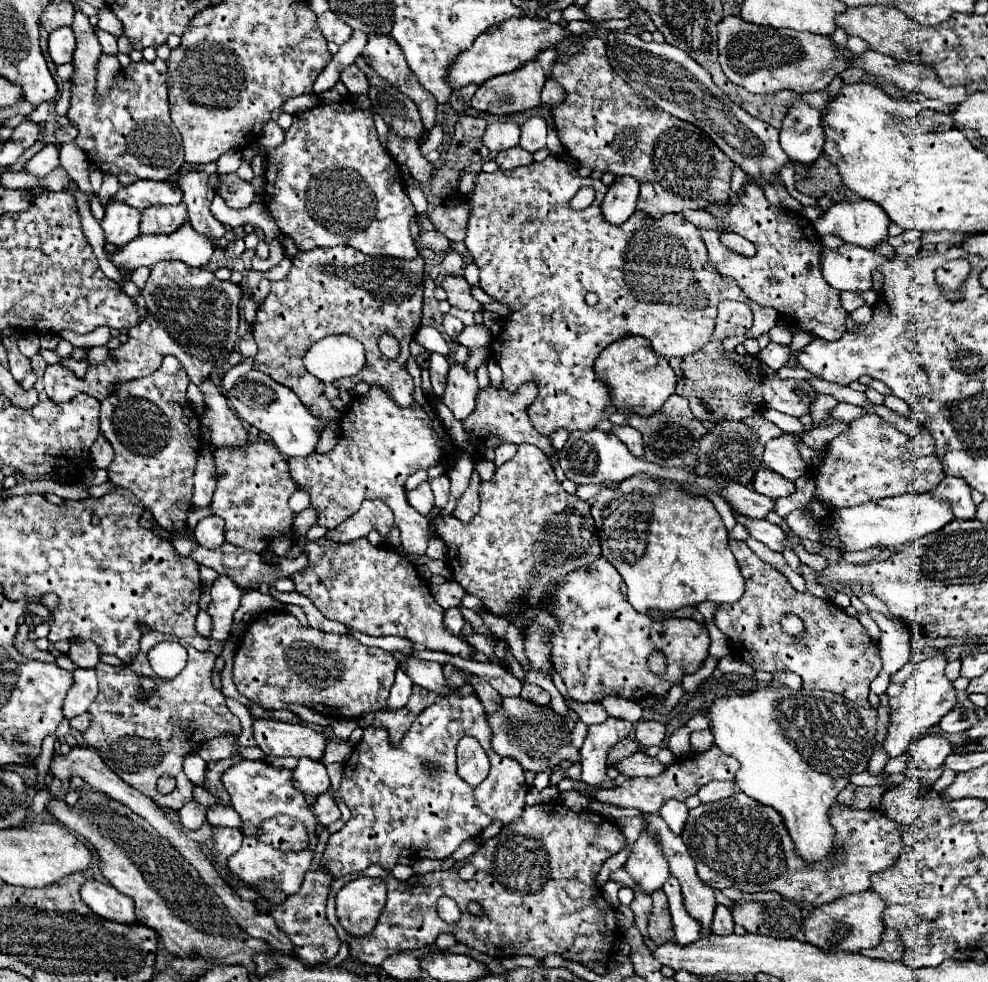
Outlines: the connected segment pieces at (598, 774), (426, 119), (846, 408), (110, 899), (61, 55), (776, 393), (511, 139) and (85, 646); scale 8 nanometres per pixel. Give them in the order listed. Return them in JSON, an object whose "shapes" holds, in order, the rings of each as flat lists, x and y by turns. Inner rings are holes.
{"shapes":[[[608,718,602,724,590,726,588,736,584,740,584,746,580,750,582,754,582,782,588,786,600,786,600,788,616,788,616,782,606,776,606,756,610,748,626,738,632,732,632,724,618,718]],[[388,34,368,36,368,44,362,56,368,62,368,66,372,66,384,80,388,80,392,86,396,86,400,92,404,92,406,96,410,96,410,100,416,102,422,114,422,124,426,124,426,136,422,136,418,144,424,144,430,130,436,124,436,100,418,84,396,40]],[[838,404,832,412,830,412,830,418,836,418,836,420,844,420,844,422,852,422,860,416,866,414,866,408,862,406,852,406,852,404]],[[88,878,84,882,84,886,80,888,80,896,82,896,82,902,88,908,92,908,94,914,98,914,106,920,114,920,114,922,122,922,122,924,136,922,132,900,128,896,120,894,114,886,106,884,106,882]],[[70,26,66,28,58,28,50,34,50,56,54,60,54,64,66,64,72,60,74,48,76,48,76,40,74,40,74,32]],[[766,378,762,382,762,394,766,408,774,408,778,412,800,418,810,412,810,406,818,392,806,380]],[[494,122,486,128,482,142,490,152,502,152,518,146,518,140,520,140,520,126,512,122]],[[72,640,68,656,78,668,94,668,100,662,100,650,92,640]]]}

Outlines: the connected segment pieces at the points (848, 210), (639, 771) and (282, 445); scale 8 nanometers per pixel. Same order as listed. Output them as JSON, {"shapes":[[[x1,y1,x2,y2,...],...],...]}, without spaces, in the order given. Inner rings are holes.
{"shapes":[[[842,200,832,204,824,216,814,222,818,236,834,234,844,242,874,248,888,238,890,218,886,212,870,200]],[[636,752,634,756,626,758,622,764,616,766,620,770,620,774,628,776,628,778,634,778,634,776,660,776,662,772,666,772,666,764,660,764,656,758,650,758,646,756,644,752]],[[250,370,232,386,232,390,228,390,226,398,230,408,234,406,234,412,238,414,238,418,258,428,260,432,268,434,274,446,284,456,288,458,310,456,314,452,320,438,320,422,310,414,310,410,298,400,298,396,290,388,278,384,276,380,272,380,270,376,258,370]]]}

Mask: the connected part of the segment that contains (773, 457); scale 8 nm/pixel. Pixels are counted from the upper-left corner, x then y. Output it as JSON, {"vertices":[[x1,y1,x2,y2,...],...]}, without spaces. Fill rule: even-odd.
{"vertices":[[782,434,778,440,770,440,764,448,764,466,778,472,780,476,788,478,788,480,798,480,804,470,806,464,796,448,796,444,800,442,798,436,792,434]]}

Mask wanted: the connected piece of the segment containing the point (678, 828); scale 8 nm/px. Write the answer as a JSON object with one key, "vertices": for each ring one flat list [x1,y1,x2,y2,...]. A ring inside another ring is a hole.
{"vertices":[[668,800,668,802,660,808,658,814,662,816,662,820,666,820,666,822,670,824,672,832,682,834,682,828,684,828,684,824,686,824,686,816,688,816,688,806,686,806,684,802]]}

